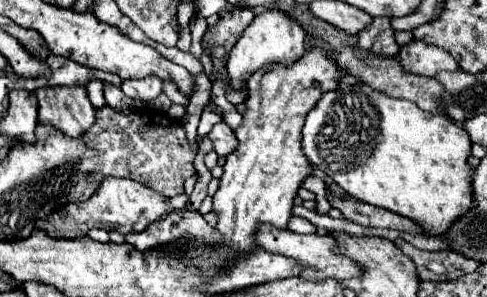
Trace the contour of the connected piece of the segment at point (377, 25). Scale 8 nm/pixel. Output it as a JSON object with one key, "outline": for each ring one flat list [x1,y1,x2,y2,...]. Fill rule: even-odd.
{"outline":[[374,18,370,28,358,34,356,48,362,54,378,54,386,58,394,58,400,52,400,46,394,40,394,30,388,18]]}

